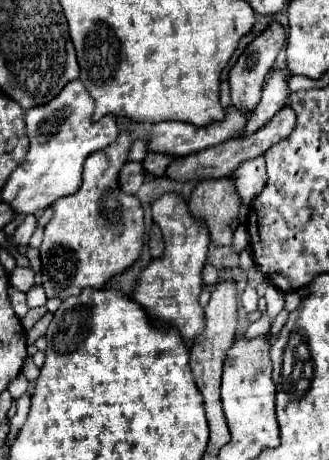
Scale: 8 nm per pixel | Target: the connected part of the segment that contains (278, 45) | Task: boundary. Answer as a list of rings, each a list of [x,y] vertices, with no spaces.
[[[272,22],[266,30],[262,30],[248,46],[246,50],[240,54],[240,58],[236,60],[236,64],[232,66],[230,74],[228,74],[228,82],[230,82],[230,92],[232,92],[232,104],[238,110],[254,110],[260,102],[260,94],[264,88],[264,82],[268,78],[268,72],[278,56],[278,52],[282,50],[282,46],[286,44],[286,30],[282,24]]]

